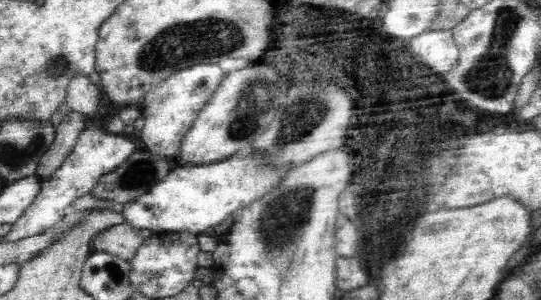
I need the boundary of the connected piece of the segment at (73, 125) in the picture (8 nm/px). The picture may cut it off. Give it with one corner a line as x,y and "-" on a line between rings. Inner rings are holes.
76,110
68,113
67,117
62,117
61,124
56,131
56,137
49,150
41,157
41,162
37,167
37,175
41,179
46,179
53,175
69,153
74,149
80,134
86,129
87,119
83,113

